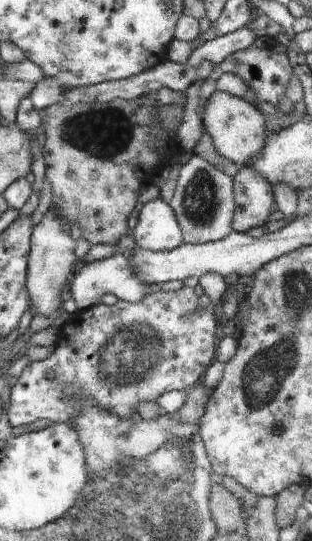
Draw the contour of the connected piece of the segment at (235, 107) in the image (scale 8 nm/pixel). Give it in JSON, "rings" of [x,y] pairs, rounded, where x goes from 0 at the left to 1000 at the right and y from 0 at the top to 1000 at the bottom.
{"rings":[[[692,166],[651,198],[647,224],[657,242],[676,251],[689,275],[756,303],[792,307],[811,290],[830,288],[856,264],[859,246],[843,211],[821,196],[769,179]]]}

